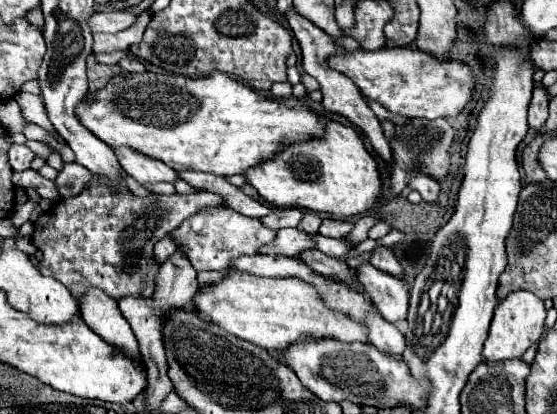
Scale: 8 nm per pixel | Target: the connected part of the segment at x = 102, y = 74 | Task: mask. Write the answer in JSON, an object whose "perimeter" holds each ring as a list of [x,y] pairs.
{"perimeter":[[[93,55],[87,57],[87,77],[89,77],[89,95],[95,95],[99,89],[103,89],[115,75],[119,75],[123,69],[119,65],[101,65],[95,61]]]}

